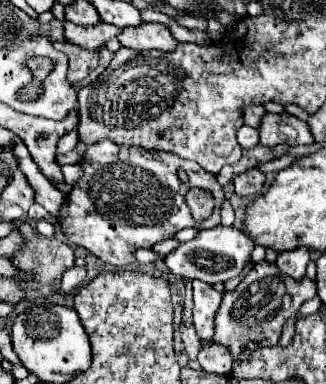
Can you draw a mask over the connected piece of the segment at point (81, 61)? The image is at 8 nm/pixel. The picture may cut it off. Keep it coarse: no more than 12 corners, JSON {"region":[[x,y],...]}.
{"region":[[54,43],[70,57],[68,79],[82,81],[98,65],[100,49]]}

